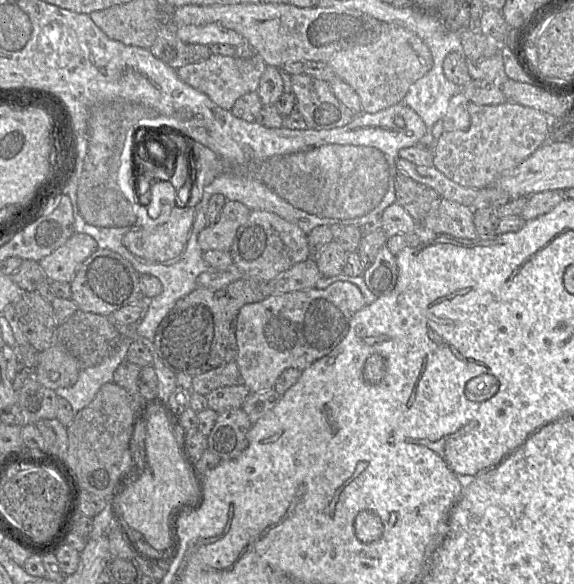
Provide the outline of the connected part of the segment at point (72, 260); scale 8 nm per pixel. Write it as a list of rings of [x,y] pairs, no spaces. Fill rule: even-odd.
[[[75,232],[39,264],[49,281],[70,283],[82,262],[97,249],[97,242],[90,235]]]

